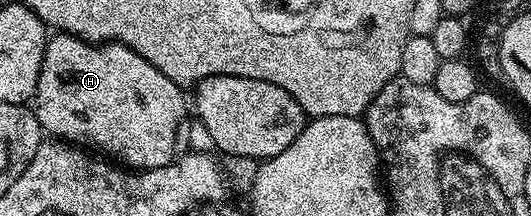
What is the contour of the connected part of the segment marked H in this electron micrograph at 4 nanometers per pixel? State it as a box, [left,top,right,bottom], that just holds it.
[33,33,192,171]

